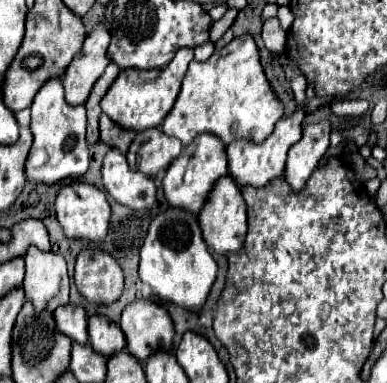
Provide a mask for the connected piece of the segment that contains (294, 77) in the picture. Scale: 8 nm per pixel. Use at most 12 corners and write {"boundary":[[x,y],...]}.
{"boundary":[[281,63],[298,108],[263,143],[233,141],[229,175],[239,187],[265,187],[283,175],[287,151],[301,139],[305,77]]}

